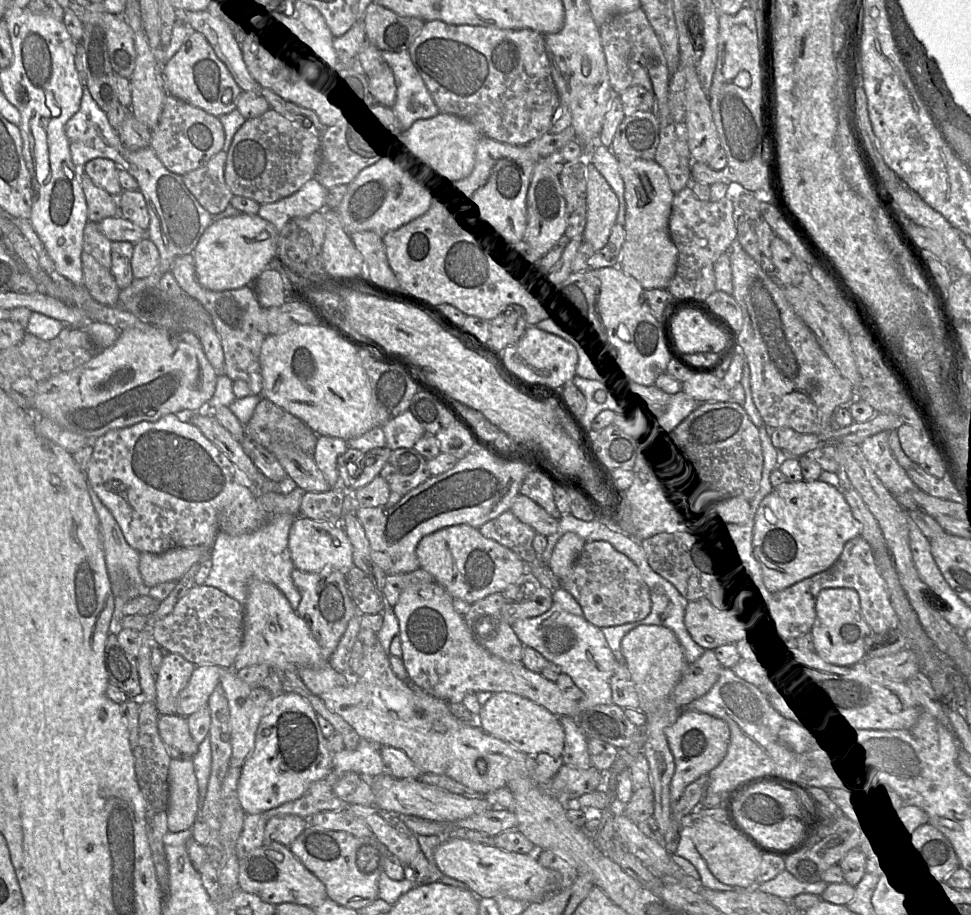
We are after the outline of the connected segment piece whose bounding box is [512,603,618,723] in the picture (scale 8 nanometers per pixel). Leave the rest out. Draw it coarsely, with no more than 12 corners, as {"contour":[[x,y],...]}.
{"contour":[[558,603],[512,624],[524,646],[584,693],[613,704],[618,661],[602,629]]}

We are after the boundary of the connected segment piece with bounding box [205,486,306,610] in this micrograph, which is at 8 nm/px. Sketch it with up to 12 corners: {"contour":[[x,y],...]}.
{"contour":[[305,492],[284,495],[291,514],[256,531],[219,531],[205,585],[243,605],[249,580],[276,586],[296,610],[301,595],[288,534]]}

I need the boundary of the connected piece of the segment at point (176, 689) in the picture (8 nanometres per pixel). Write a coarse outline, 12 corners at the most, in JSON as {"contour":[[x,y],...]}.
{"contour":[[168,653],[156,675],[160,715],[177,715],[177,700],[195,665]]}

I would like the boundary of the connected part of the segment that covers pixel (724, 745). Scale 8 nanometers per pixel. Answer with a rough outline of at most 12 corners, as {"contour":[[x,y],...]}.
{"contour":[[682,709],[665,729],[675,761],[671,826],[672,855],[682,828],[673,805],[689,784],[725,758],[730,728],[720,718]]}

